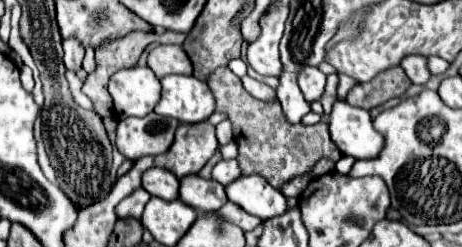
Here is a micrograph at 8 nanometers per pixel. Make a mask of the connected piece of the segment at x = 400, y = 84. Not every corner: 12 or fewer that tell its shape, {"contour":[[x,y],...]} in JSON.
{"contour":[[400,66],[356,84],[346,96],[352,106],[370,110],[408,86]]}

